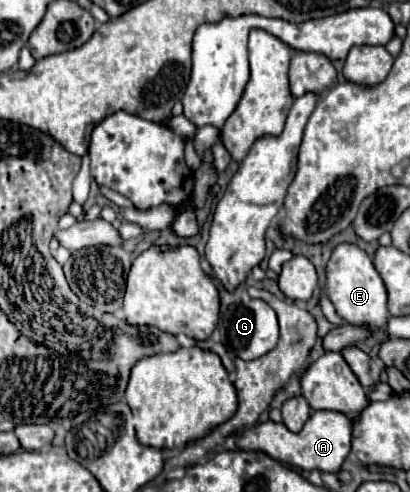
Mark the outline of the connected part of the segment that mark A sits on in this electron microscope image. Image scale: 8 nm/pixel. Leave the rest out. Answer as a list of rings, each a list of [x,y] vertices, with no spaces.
[[[315,411],[315,415],[309,417],[301,433],[287,431],[283,423],[267,421],[243,431],[237,439],[237,447],[245,451],[263,451],[269,457],[299,467],[303,471],[317,469],[323,473],[335,473],[351,451],[351,419],[337,411]]]

